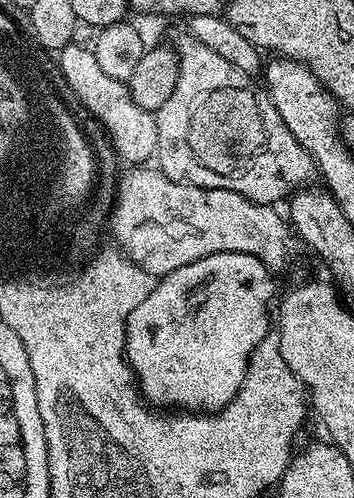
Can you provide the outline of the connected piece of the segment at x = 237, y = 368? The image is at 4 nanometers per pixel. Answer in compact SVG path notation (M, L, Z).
M219 253L218 255L206 255L206 259L198 259L186 267L178 267L178 271L170 271L164 277L159 278L153 284L150 295L130 311L128 321L124 325L124 356L132 366L135 384L138 386L141 397L152 407L175 407L180 411L195 411L201 415L207 415L224 409L238 395L242 383L246 379L248 359L262 343L264 337L269 336L268 329L268 304L272 301L272 277L273 274L263 265L257 257L251 257L245 253Z

